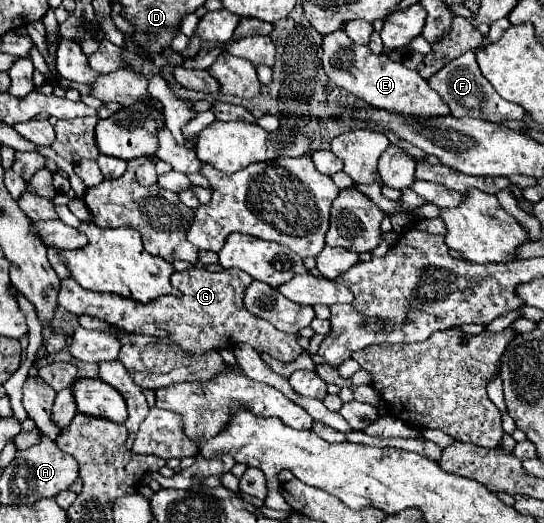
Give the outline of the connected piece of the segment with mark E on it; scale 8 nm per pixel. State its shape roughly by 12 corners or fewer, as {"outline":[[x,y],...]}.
{"outline":[[323,37],[327,77],[369,107],[431,119],[451,109],[415,71]]}

